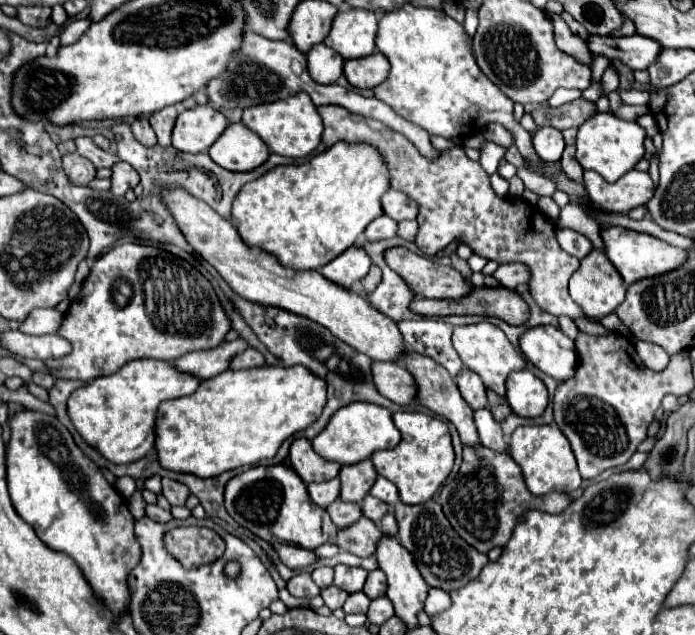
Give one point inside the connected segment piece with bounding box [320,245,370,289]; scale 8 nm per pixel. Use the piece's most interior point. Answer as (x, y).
(353, 264)

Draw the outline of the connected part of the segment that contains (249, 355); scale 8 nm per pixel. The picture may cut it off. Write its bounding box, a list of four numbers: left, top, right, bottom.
[230,347,264,369]

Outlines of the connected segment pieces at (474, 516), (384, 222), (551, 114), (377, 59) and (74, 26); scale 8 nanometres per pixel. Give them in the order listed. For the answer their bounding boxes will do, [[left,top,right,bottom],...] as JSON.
[[440,445,572,553],[364,215,398,241],[530,97,594,129],[344,53,390,89],[60,17,92,45]]

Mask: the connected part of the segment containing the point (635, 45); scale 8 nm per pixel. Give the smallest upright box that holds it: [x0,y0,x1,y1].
[586,35,660,69]

